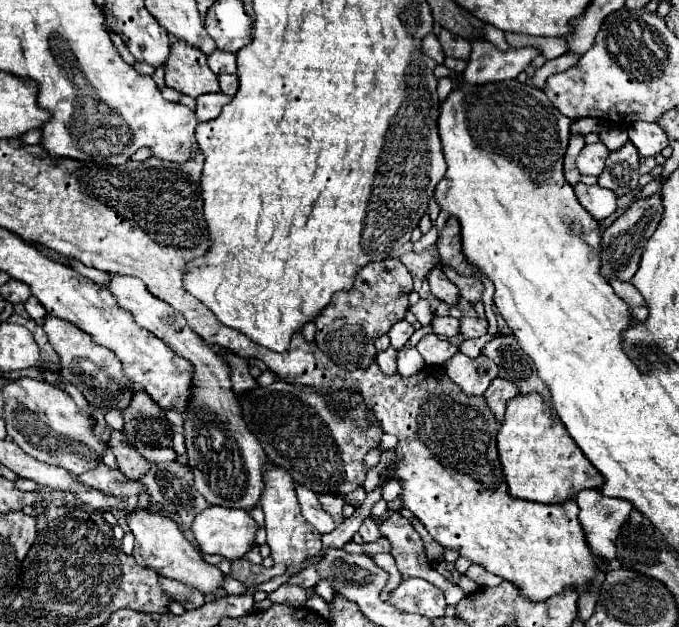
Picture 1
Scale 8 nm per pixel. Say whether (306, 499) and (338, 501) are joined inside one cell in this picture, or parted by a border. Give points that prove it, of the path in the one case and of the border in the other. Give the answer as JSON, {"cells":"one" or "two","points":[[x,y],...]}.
{"cells":"two","points":[[318,495],[322,508],[324,508],[324,510],[331,516],[331,519],[333,519],[334,524],[336,526]]}

